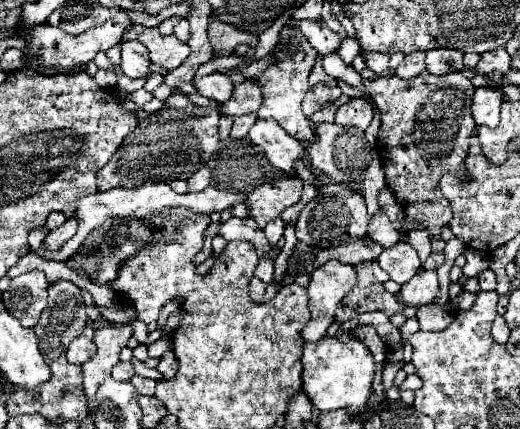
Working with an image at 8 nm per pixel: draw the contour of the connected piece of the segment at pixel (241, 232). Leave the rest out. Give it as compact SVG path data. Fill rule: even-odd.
M231 216L227 222L223 222L223 226L219 228L219 234L227 242L231 242L231 240L249 240L257 248L259 258L275 260L279 256L279 248L269 244L263 230L257 226L257 222L253 222L253 218L235 218L235 216Z

